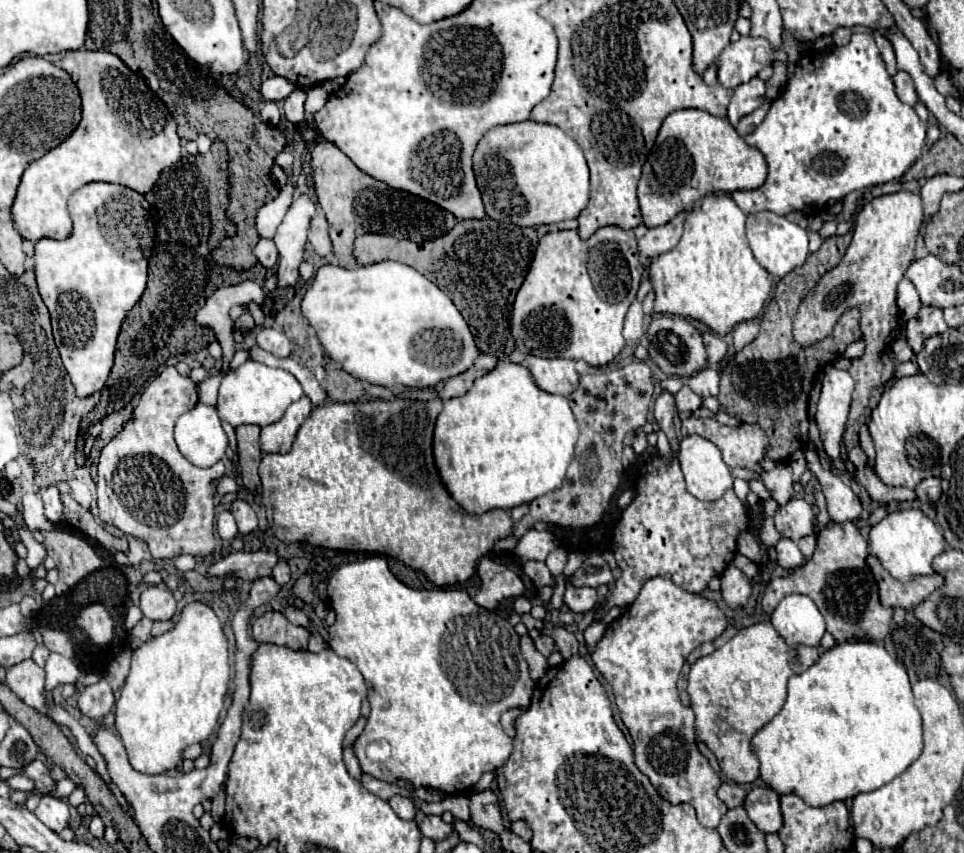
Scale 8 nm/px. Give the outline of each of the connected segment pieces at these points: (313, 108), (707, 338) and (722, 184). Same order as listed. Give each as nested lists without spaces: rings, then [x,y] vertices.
[[[318,85],[307,92],[305,111],[314,114],[326,105],[326,101],[328,101],[328,91]]]
[[[704,333],[702,337],[704,337],[706,351],[708,351],[708,363],[710,365],[720,363],[726,357],[726,353],[728,353],[728,345],[716,333]]]
[[[682,109],[670,113],[648,155],[656,181],[642,183],[638,189],[642,221],[648,229],[666,225],[680,211],[688,211],[706,195],[750,191],[766,181],[766,159],[720,117],[700,109]]]

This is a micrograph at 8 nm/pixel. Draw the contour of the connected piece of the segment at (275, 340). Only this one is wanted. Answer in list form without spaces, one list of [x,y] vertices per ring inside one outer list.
[[[262,327],[256,335],[256,343],[258,347],[262,347],[264,351],[270,351],[276,357],[288,357],[292,351],[292,343],[288,341],[286,333],[274,327]]]

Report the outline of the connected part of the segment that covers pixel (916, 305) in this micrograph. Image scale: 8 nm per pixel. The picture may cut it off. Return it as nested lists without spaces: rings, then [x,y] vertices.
[[[904,277],[898,285],[898,307],[900,307],[900,313],[904,315],[904,319],[916,317],[918,309],[922,307],[918,291],[914,289],[914,285],[908,277]]]

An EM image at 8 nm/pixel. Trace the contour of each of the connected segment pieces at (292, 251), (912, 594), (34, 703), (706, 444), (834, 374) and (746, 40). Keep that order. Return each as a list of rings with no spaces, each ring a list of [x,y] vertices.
[[[304,193],[290,205],[282,225],[274,235],[274,243],[280,255],[280,263],[278,263],[280,287],[294,285],[300,277],[298,267],[304,257],[306,235],[314,215],[316,215],[316,203],[308,193]]]
[[[868,555],[866,563],[870,565],[878,587],[880,587],[880,603],[886,607],[904,607],[904,609],[914,609],[916,605],[920,605],[934,589],[940,589],[944,585],[942,575],[934,573],[934,575],[926,575],[926,577],[918,577],[910,583],[902,583],[894,577],[890,577],[890,573],[880,565],[880,561],[874,555]]]
[[[26,659],[26,661],[22,661],[22,663],[18,663],[18,665],[12,665],[10,669],[8,669],[8,673],[6,673],[6,685],[26,703],[26,705],[30,705],[32,709],[36,709],[38,713],[42,713],[42,715],[48,715],[52,721],[56,721],[58,725],[66,725],[66,727],[70,727],[70,731],[74,733],[74,737],[76,737],[76,741],[82,745],[82,755],[90,755],[94,761],[96,761],[96,771],[104,777],[104,781],[112,791],[114,796],[117,798],[118,803],[121,805],[123,810],[129,812],[128,803],[124,795],[122,795],[121,791],[112,783],[109,775],[106,775],[106,765],[104,765],[104,759],[102,759],[102,755],[98,753],[98,749],[96,749],[96,745],[94,745],[94,741],[90,739],[90,735],[86,733],[86,729],[72,717],[72,715],[68,715],[62,707],[58,707],[58,705],[54,705],[54,703],[50,703],[48,701],[48,697],[46,697],[46,687],[44,687],[44,669],[40,669],[32,659]]]
[[[700,435],[684,437],[680,441],[678,459],[686,487],[696,499],[716,501],[728,487],[732,487],[734,479],[730,467],[724,463],[720,449],[712,441]]]
[[[828,367],[822,379],[822,393],[816,411],[816,423],[820,429],[820,439],[828,457],[836,463],[842,453],[842,435],[848,419],[848,409],[852,401],[854,379],[848,371]]]
[[[740,37],[722,51],[718,59],[718,81],[728,89],[736,89],[756,77],[766,65],[786,59],[786,53],[774,49],[764,37]]]

